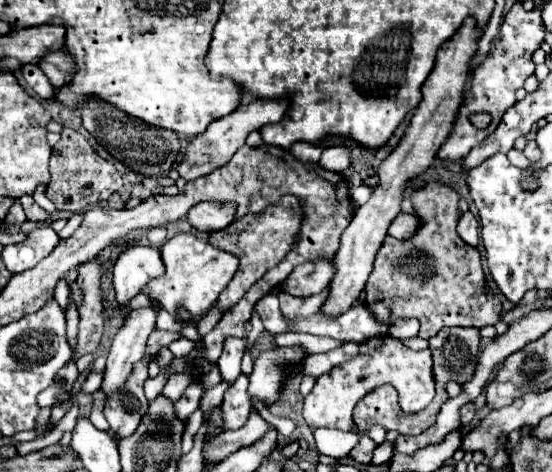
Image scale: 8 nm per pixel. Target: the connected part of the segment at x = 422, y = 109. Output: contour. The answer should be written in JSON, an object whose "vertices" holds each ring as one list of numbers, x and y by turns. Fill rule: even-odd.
{"vertices":[[470,16,458,28,454,38,444,42,442,48,438,50,434,70,430,72,430,76,426,78,426,84,422,88,422,94,424,94,422,102,418,104,398,146,390,152,388,158,384,158,380,162,380,166,378,166,378,180,380,182,378,182,376,190,372,192,370,200,354,212,350,226,342,234,340,248,334,256,336,274,330,282,330,296,328,296,326,304,322,306,324,314,338,316,338,314,346,312,348,308,352,308,356,304,356,300,360,298,360,292,364,290,366,280,372,272,376,252,380,250,380,246,388,234,388,226,400,214,400,204,404,200,406,184,412,178,422,176,430,168,436,152,448,140,448,136,452,132,454,120,458,116,458,108,464,98,464,86,468,82,470,64,478,52,478,42,482,36,484,36,484,28,478,28,476,20]]}

